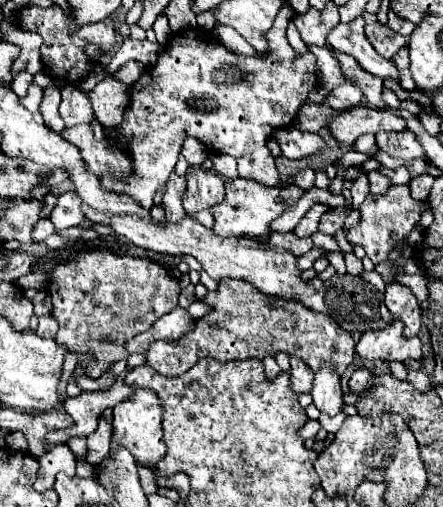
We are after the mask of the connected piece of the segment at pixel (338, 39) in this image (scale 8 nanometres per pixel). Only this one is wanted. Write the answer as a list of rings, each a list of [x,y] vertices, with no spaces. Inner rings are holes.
[[[356,17],[350,23],[338,23],[328,37],[328,45],[340,53],[352,55],[358,65],[368,71],[374,73],[382,79],[392,77],[398,79],[398,71],[394,69],[392,61],[386,61],[384,57],[380,57],[374,47],[370,45],[370,41],[364,35],[364,19]]]

